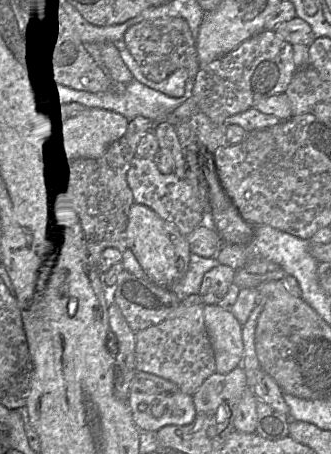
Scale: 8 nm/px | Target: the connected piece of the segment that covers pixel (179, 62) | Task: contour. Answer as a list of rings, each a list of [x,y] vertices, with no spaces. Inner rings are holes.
[[[181,17],[144,20],[130,27],[124,39],[144,76],[153,82],[165,80],[179,68],[187,69],[190,77],[196,77],[198,73],[200,66],[196,39],[193,38],[187,21]]]

